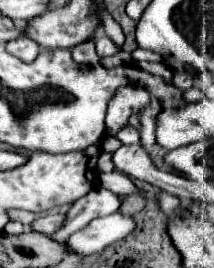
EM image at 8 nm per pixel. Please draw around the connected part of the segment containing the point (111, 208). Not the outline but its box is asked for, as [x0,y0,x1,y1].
[50,188,120,242]

